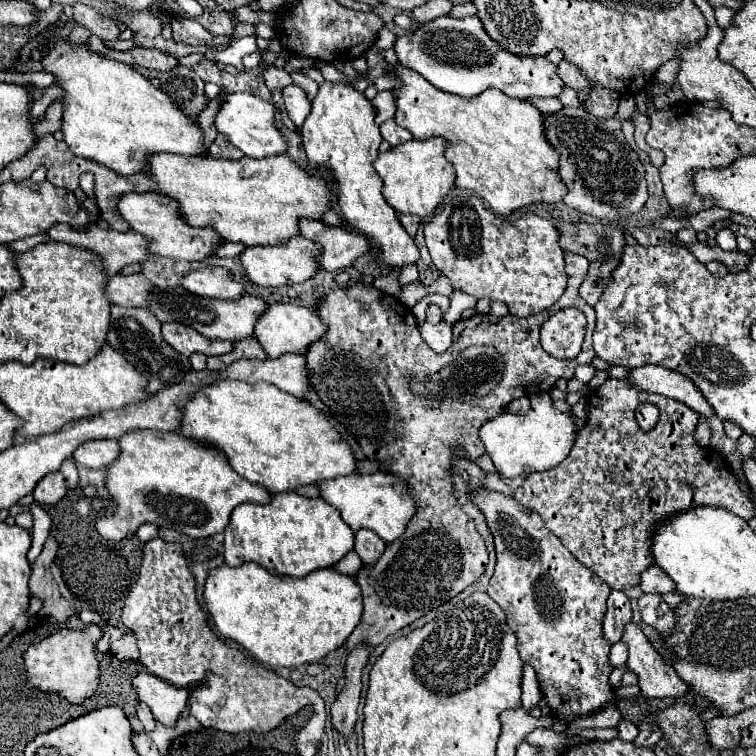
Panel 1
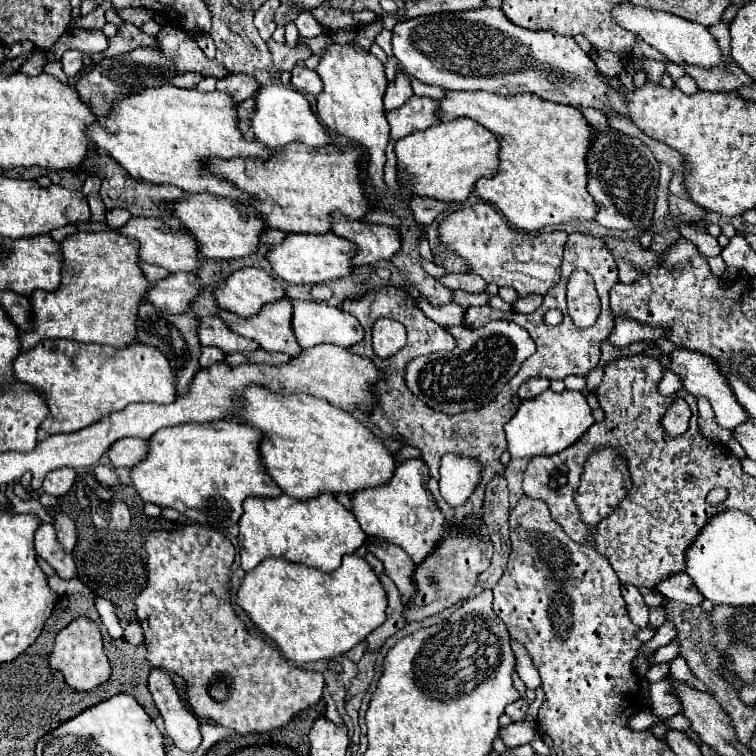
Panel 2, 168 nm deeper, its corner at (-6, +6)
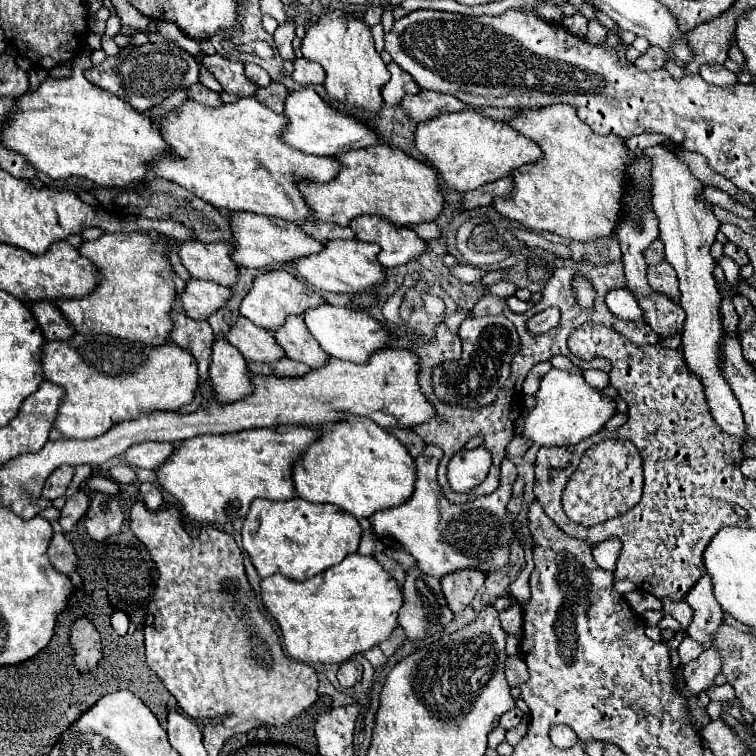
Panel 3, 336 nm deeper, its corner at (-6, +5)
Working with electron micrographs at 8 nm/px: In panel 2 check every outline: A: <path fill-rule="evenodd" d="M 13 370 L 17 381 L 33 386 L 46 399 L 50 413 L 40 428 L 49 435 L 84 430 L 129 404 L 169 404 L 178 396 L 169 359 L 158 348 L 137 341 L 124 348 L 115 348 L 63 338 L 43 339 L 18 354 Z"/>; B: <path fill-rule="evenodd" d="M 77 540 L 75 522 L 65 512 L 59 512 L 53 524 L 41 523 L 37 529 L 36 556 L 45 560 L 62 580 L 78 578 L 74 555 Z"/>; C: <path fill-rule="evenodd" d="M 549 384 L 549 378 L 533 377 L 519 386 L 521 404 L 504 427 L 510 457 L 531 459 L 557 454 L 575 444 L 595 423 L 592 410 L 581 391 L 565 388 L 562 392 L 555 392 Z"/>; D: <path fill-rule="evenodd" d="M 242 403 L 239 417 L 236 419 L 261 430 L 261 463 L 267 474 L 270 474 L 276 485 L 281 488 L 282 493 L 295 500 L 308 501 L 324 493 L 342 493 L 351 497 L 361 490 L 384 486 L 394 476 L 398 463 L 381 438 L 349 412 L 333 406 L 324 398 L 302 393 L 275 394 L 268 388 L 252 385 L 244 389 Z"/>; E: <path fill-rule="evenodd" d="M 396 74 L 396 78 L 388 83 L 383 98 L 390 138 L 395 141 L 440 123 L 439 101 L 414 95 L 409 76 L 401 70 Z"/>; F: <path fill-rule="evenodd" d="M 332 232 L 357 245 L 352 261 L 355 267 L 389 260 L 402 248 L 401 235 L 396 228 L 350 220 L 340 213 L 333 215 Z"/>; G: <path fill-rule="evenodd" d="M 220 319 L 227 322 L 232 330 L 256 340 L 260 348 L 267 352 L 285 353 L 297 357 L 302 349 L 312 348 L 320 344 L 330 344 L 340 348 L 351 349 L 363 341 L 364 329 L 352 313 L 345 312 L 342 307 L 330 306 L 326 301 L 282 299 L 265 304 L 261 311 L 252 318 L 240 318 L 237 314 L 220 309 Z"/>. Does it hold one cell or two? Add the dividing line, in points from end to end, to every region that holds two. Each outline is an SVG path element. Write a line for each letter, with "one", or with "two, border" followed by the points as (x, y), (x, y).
A: one
B: two, border (52, 524), (57, 541), (66, 551), (73, 551)
C: two, border (549, 388), (547, 387), (530, 399), (521, 401)
D: one
E: two, border (414, 95), (395, 109), (386, 112)
F: one
G: two, border (292, 300), (292, 332), (301, 349)

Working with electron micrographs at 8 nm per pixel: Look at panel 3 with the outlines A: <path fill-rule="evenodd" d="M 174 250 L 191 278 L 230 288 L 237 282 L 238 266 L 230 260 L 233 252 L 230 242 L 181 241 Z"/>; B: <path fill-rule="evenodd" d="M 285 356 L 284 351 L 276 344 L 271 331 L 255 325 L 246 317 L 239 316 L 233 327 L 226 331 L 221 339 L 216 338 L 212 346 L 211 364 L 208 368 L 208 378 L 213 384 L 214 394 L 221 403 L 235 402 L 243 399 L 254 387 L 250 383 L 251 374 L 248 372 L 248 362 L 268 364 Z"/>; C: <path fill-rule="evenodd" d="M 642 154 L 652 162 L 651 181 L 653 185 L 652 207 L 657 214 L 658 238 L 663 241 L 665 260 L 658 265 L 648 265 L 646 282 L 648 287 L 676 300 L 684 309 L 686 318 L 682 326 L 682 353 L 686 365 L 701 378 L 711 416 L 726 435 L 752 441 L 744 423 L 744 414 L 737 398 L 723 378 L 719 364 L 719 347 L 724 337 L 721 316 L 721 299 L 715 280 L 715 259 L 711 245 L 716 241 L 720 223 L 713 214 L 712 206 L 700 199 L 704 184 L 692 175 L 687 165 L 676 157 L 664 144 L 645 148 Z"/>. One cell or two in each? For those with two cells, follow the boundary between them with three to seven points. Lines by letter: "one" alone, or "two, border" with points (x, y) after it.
A: one
B: two, border (222, 339), (232, 344), (248, 361)
C: two, border (665, 259), (676, 272), (679, 292), (677, 300)

